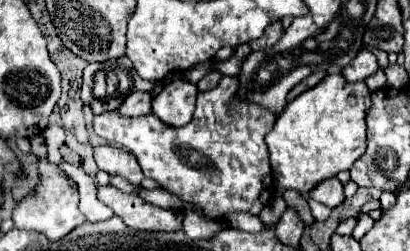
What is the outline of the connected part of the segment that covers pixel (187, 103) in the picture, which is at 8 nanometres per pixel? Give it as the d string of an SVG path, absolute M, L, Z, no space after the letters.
M174 80L154 96L152 112L170 126L186 126L192 120L198 88L186 80Z

